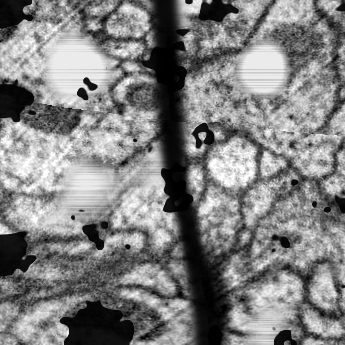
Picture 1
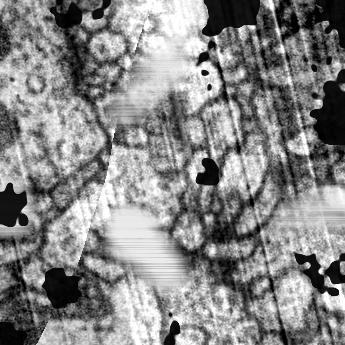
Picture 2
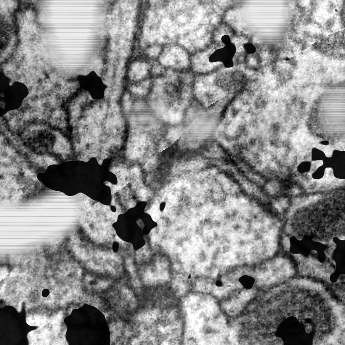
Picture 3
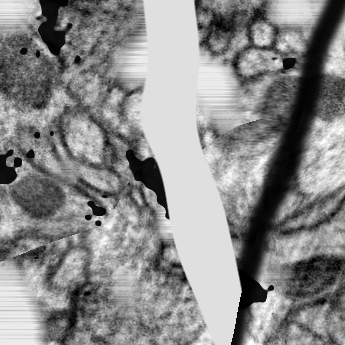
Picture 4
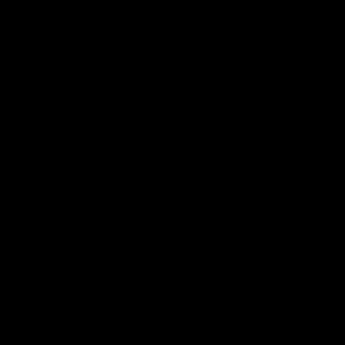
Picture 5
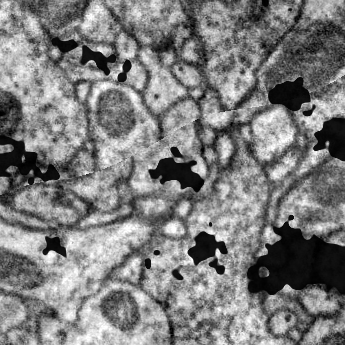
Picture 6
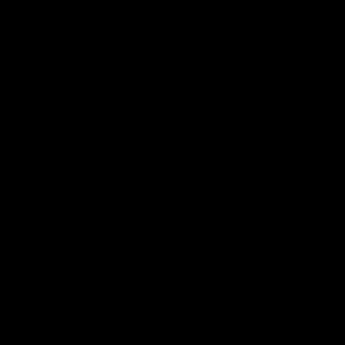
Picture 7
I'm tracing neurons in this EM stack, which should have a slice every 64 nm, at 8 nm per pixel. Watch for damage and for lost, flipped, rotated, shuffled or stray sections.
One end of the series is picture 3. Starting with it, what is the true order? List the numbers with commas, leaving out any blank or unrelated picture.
3, 2, 1, 6, 4

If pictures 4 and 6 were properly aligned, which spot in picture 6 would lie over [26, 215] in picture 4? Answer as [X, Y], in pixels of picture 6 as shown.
[344, 205]

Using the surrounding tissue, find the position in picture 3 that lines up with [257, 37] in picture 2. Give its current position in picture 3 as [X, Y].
[111, 45]

